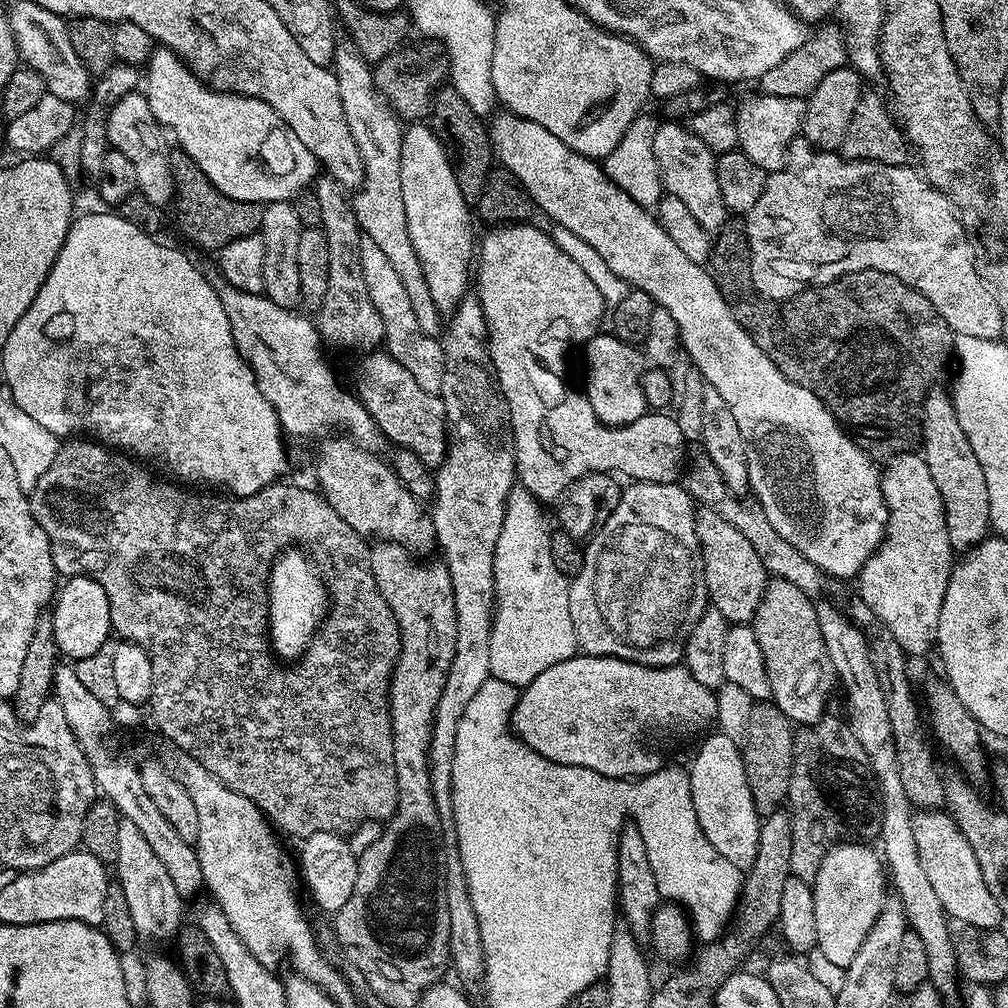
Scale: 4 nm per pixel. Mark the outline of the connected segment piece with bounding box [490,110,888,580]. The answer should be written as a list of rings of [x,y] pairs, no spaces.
[[[507,110],[501,111],[501,113],[501,116],[499,114],[493,115],[490,120],[490,135],[495,159],[503,167],[509,168],[518,178],[518,182],[522,182],[522,186],[526,186],[526,190],[532,195],[533,205],[539,211],[541,208],[553,220],[553,225],[556,228],[570,230],[570,234],[578,234],[578,238],[582,238],[582,242],[586,242],[586,246],[594,246],[598,258],[602,258],[606,262],[606,266],[610,266],[610,270],[614,270],[614,274],[618,274],[618,278],[625,280],[629,289],[637,288],[646,294],[650,294],[650,298],[654,301],[656,307],[665,308],[674,318],[674,322],[678,322],[680,343],[692,359],[693,369],[704,377],[705,385],[715,395],[720,396],[722,402],[726,402],[730,414],[734,414],[734,419],[738,421],[738,430],[742,430],[742,438],[748,444],[748,486],[751,495],[756,495],[755,503],[766,514],[770,526],[774,526],[774,530],[778,530],[778,534],[782,534],[782,538],[786,538],[786,542],[790,542],[790,546],[794,546],[794,550],[798,550],[798,554],[802,554],[802,558],[814,562],[816,569],[824,573],[825,577],[837,576],[840,580],[848,580],[851,576],[852,579],[859,577],[862,566],[880,549],[880,544],[884,541],[884,535],[888,533],[888,507],[882,494],[882,486],[880,485],[881,469],[878,467],[877,461],[857,446],[855,440],[848,435],[840,421],[833,416],[831,410],[818,397],[810,394],[810,390],[790,382],[781,374],[778,366],[774,366],[774,362],[770,362],[770,358],[756,345],[754,338],[750,338],[750,334],[734,318],[734,314],[730,314],[730,306],[726,306],[726,298],[722,298],[711,271],[705,265],[690,262],[690,258],[686,258],[686,254],[682,254],[682,250],[678,250],[678,245],[670,238],[670,234],[666,234],[666,230],[662,230],[659,219],[649,209],[643,208],[638,202],[634,202],[630,198],[630,194],[623,192],[608,177],[607,172],[597,161],[592,160],[589,156],[572,152],[570,146],[566,146],[566,142],[562,142],[562,138],[554,138],[554,134],[550,134],[550,130],[546,130],[546,126],[538,126],[538,122],[530,122],[521,116],[513,116]]]

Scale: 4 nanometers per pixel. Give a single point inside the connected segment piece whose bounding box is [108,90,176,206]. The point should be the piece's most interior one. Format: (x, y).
(132, 129)

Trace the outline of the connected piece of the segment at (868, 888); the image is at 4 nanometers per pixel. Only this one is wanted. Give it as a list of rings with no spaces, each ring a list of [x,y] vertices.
[[[841,842],[828,849],[826,858],[822,858],[822,866],[818,866],[816,879],[811,881],[814,894],[814,919],[818,921],[818,942],[816,947],[826,954],[828,961],[845,967],[846,958],[858,954],[861,939],[870,934],[870,928],[882,910],[886,893],[886,865],[881,853],[876,852],[864,842]]]

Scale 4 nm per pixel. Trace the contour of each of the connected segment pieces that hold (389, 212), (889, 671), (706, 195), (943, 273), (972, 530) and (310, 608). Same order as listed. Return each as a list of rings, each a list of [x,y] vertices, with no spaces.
[[[337,47],[334,71],[338,78],[338,98],[342,98],[342,114],[346,114],[346,126],[350,126],[354,146],[358,146],[362,154],[364,183],[354,196],[360,231],[378,242],[378,247],[382,249],[382,254],[386,254],[390,266],[394,266],[398,279],[410,298],[410,306],[418,318],[418,326],[422,326],[426,334],[439,337],[442,332],[442,313],[438,306],[434,306],[434,298],[430,298],[426,274],[422,274],[422,262],[418,262],[418,254],[414,254],[414,242],[410,242],[410,230],[406,226],[406,206],[402,206],[402,138],[405,125],[374,86],[369,61],[355,48]]]
[[[852,598],[848,608],[846,607],[846,612],[852,623],[858,624],[861,628],[865,629],[869,637],[875,638],[876,635],[880,635],[877,640],[874,640],[874,648],[877,653],[892,651],[886,653],[882,658],[879,657],[878,668],[882,673],[883,683],[890,689],[891,699],[888,701],[890,730],[893,734],[894,750],[898,756],[898,770],[902,774],[902,790],[906,790],[906,798],[909,805],[916,810],[943,809],[945,807],[945,777],[943,775],[940,776],[939,770],[936,769],[936,760],[932,757],[933,745],[931,743],[928,745],[924,741],[926,724],[922,719],[921,705],[918,702],[918,705],[916,705],[915,700],[908,696],[908,676],[904,673],[906,654],[901,648],[894,647],[891,636],[881,634],[882,629],[876,623],[876,616],[870,610],[870,606],[866,606],[866,602],[862,602],[859,598]]]
[[[661,123],[658,134],[654,134],[654,158],[658,158],[658,170],[669,196],[680,199],[698,223],[713,234],[720,231],[729,219],[728,207],[722,202],[722,190],[718,187],[716,173],[717,153],[712,152],[683,123]]]
[[[803,138],[793,140],[788,146],[787,164],[769,175],[766,190],[762,190],[758,202],[754,202],[754,210],[750,210],[746,214],[745,220],[748,221],[743,221],[742,224],[743,235],[748,237],[748,256],[752,259],[752,281],[756,287],[756,293],[759,296],[765,296],[767,300],[788,300],[806,288],[817,284],[829,284],[840,276],[851,272],[861,272],[869,268],[886,274],[894,274],[902,282],[909,284],[911,288],[918,289],[934,306],[934,310],[938,310],[938,314],[942,314],[942,318],[953,333],[959,336],[986,338],[987,340],[1001,339],[1002,333],[1000,331],[1006,328],[1006,321],[998,310],[998,302],[994,302],[994,294],[978,274],[976,259],[972,253],[972,243],[968,241],[968,235],[962,226],[960,217],[956,215],[956,210],[950,201],[939,190],[933,188],[915,167],[913,168],[912,166],[886,166],[869,160],[846,160],[839,151],[818,149]]]
[[[933,390],[924,397],[922,419],[922,455],[930,474],[942,494],[942,506],[946,514],[946,534],[950,534],[953,549],[967,550],[985,539],[990,532],[990,490],[986,490],[986,474],[974,458],[974,450],[958,422],[953,397]]]
[[[285,550],[276,557],[268,573],[268,638],[281,661],[295,662],[304,655],[326,615],[327,600],[328,589],[321,573],[303,551]]]

